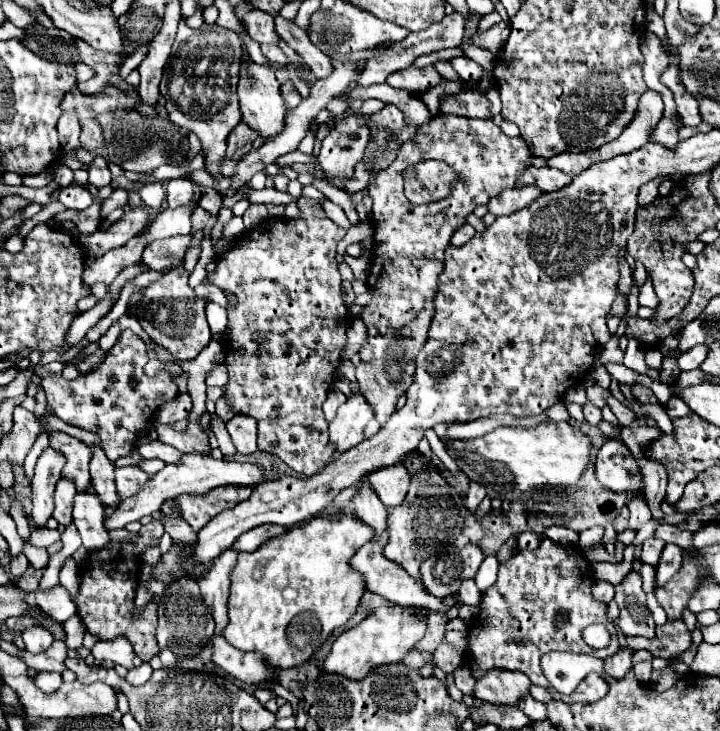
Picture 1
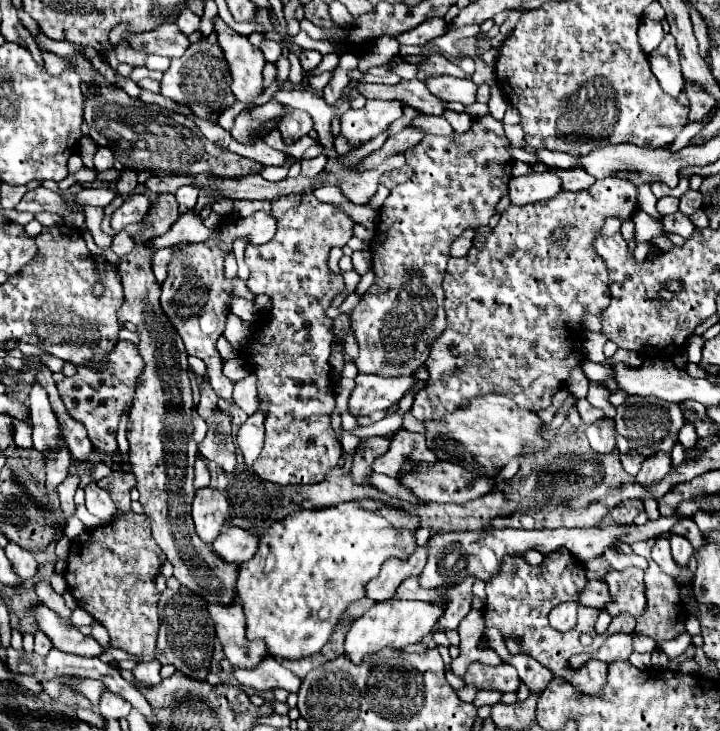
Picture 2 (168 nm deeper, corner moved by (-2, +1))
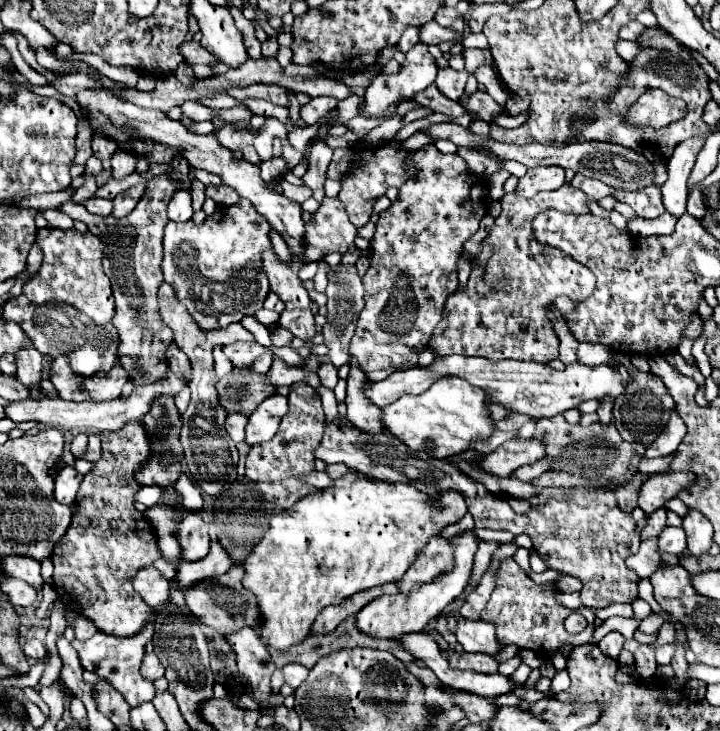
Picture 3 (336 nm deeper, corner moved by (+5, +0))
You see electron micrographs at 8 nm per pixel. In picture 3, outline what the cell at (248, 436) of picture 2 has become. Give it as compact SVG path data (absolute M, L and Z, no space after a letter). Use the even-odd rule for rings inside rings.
M273 395L273 397L265 399L247 421L245 443L255 445L261 441L273 439L283 415L287 415L287 397Z

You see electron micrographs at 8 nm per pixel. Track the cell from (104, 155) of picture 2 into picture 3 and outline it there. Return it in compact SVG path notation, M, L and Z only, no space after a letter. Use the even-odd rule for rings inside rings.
M95 137L93 139L93 155L99 157L101 161L111 159L115 151L117 151L117 141L109 141L109 137Z

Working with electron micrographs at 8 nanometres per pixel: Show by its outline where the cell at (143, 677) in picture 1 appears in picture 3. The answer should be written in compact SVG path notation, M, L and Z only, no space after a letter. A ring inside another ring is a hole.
M155 653L145 655L143 665L141 665L141 675L145 679L149 679L149 681L155 681L155 679L165 675L165 669L163 669L163 665L161 665L161 661L159 661L159 657Z

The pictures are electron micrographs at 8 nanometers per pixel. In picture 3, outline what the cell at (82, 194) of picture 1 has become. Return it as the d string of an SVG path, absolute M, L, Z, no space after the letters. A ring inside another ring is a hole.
M89 199L87 203L85 203L85 207L87 207L87 211L89 213L95 213L95 215L103 215L103 217L107 217L107 215L111 215L111 211L113 211L113 203L109 201L109 199Z

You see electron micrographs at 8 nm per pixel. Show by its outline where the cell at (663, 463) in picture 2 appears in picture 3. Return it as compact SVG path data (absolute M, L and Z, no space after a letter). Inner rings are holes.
M673 407L671 411L671 419L667 421L667 425L673 427L663 427L663 431L657 435L657 439L645 450L646 458L661 457L661 455L669 455L671 451L677 449L677 445L681 443L687 427L681 419L681 415L677 413L677 407Z

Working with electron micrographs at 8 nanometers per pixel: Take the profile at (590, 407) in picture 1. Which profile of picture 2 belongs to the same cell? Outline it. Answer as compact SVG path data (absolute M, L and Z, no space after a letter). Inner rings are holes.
M585 398L577 399L576 405L578 412L580 412L580 416L582 416L582 420L584 420L586 424L592 424L594 420L598 420L598 418L602 416L602 410L594 408Z

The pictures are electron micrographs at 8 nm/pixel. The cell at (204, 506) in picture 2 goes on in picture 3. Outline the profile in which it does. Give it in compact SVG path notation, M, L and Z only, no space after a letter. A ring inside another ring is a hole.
M187 513L175 531L181 547L181 559L199 561L209 551L209 535L205 535L205 523L201 513Z

